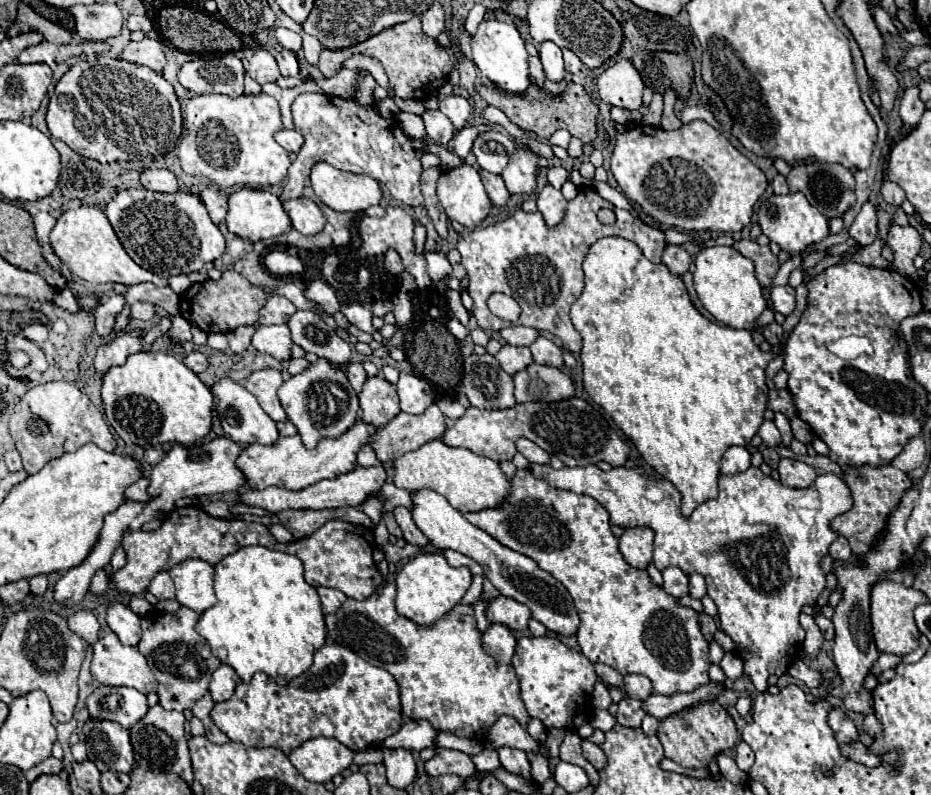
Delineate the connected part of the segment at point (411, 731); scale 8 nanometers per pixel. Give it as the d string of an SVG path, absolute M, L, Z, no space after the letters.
M409 721L405 725L401 725L401 729L387 737L381 747L385 749L413 749L413 751L421 751L425 747L433 747L435 745L435 729L431 727L429 721Z

